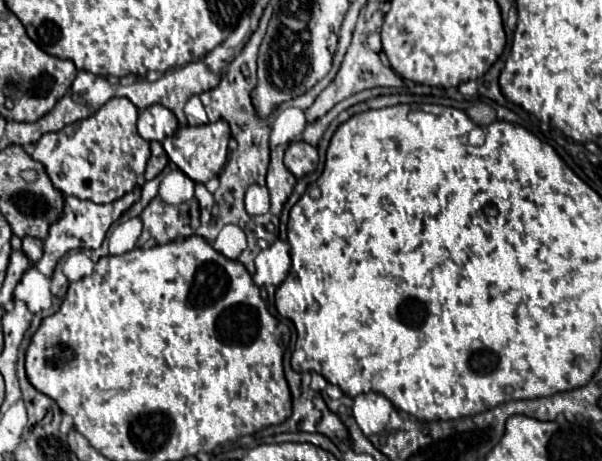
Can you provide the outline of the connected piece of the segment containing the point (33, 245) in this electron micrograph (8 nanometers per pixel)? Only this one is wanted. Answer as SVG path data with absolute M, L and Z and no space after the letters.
M25 238L23 240L23 252L31 262L37 262L43 256L43 242L37 238Z

